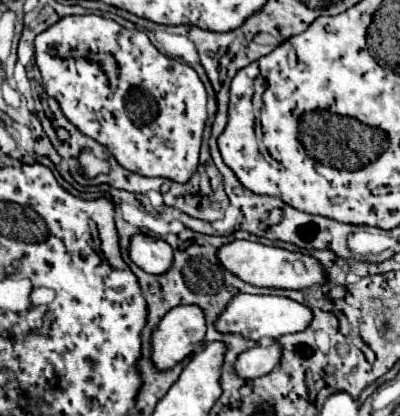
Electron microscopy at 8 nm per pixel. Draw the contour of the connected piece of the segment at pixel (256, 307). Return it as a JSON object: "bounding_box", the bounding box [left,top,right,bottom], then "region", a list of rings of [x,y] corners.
{"bounding_box":[216,294,312,340],"region":[[[236,294],[232,298],[232,302],[226,306],[226,310],[218,316],[216,320],[216,330],[220,334],[240,334],[248,340],[262,340],[262,338],[280,338],[284,334],[292,334],[292,332],[300,332],[304,330],[312,320],[312,312],[290,300],[290,298],[282,298],[282,296],[252,296],[252,294]]]}

